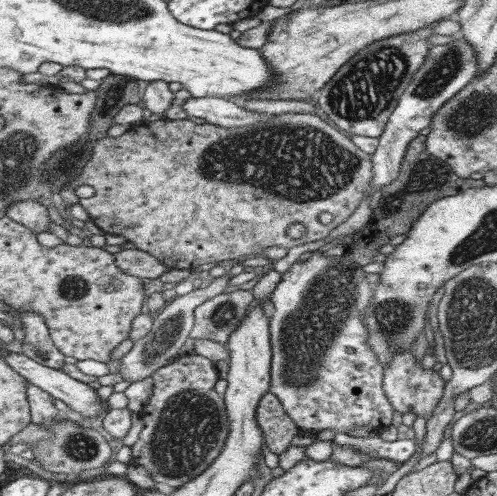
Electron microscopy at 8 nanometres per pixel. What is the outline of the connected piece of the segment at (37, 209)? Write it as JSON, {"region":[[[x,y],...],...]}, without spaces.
{"region":[[[34,199],[10,203],[5,209],[5,217],[20,222],[20,224],[32,229],[36,234],[48,231],[51,225],[46,206]]]}

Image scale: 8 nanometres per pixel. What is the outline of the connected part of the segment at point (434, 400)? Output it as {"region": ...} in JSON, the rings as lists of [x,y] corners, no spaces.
{"region":[[[415,348],[414,350],[395,354],[388,361],[388,365],[383,367],[384,383],[382,383],[382,390],[384,390],[386,398],[388,398],[393,406],[393,410],[396,410],[396,412],[400,412],[402,415],[406,414],[406,412],[414,412],[418,418],[422,416],[422,418],[430,419],[432,418],[432,412],[434,412],[436,404],[440,402],[440,398],[444,394],[447,382],[434,369],[424,369],[422,363],[416,360],[414,352]]]}

